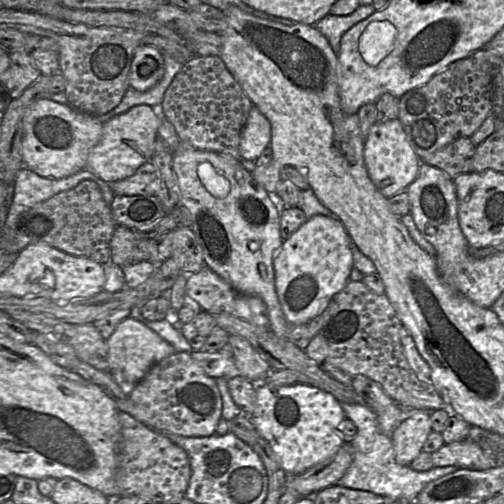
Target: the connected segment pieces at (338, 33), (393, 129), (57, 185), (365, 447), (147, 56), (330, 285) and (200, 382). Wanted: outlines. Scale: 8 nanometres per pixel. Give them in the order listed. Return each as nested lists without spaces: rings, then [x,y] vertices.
[[[372,4],[360,5],[349,15],[333,15],[328,13],[317,21],[314,26],[326,37],[338,57],[343,34],[358,22],[368,18],[375,11]]]
[[[398,118],[376,122],[371,126],[364,139],[363,155],[369,178],[386,199],[399,191],[406,191],[418,176],[421,160],[413,150]]]
[[[22,167],[15,181],[13,200],[7,214],[4,234],[8,234],[16,227],[23,213],[60,192],[75,188],[84,180],[94,181],[99,186],[105,202],[112,205],[115,194],[111,185],[88,169],[82,169],[65,178],[54,179],[41,177],[29,168]]]
[[[341,404],[341,407],[346,418],[355,424],[357,432],[355,438],[350,442],[353,448],[352,463],[337,485],[388,496],[401,503],[412,503],[428,483],[458,469],[455,466],[445,466],[419,472],[413,470],[409,465],[399,465],[395,461],[391,438],[381,432],[375,412],[365,404]]]
[[[141,44],[134,52],[129,71],[129,86],[146,91],[155,86],[164,74],[162,53],[154,46]]]
[[[336,216],[307,218],[276,253],[275,287],[282,311],[290,324],[308,324],[320,315],[349,280],[353,268],[350,237]]]
[[[186,352],[172,354],[155,364],[129,398],[135,406],[134,418],[158,433],[208,437],[216,434],[222,418],[222,399],[216,380],[209,377]]]

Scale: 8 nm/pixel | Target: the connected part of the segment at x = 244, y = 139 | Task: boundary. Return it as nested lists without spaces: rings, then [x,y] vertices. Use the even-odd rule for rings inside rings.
[[[251,106],[246,124],[241,132],[240,158],[256,160],[270,144],[271,125],[256,106]]]

